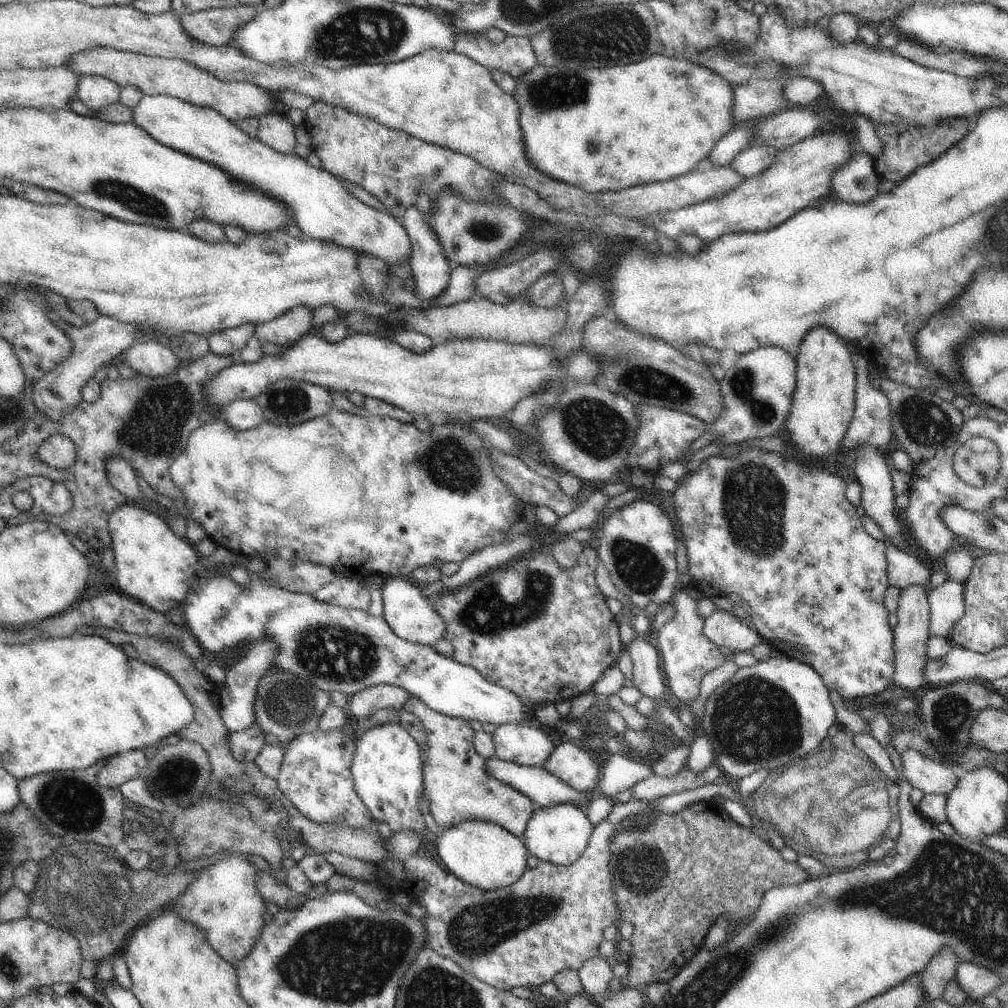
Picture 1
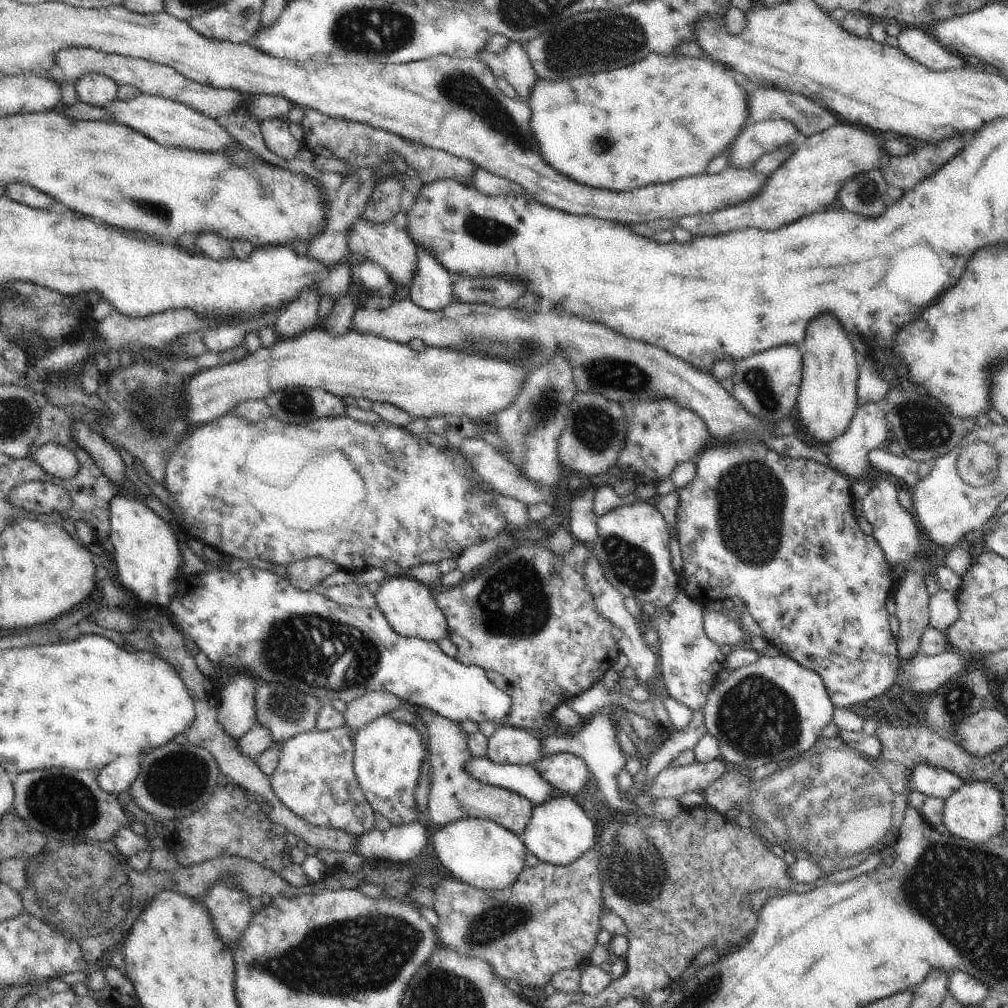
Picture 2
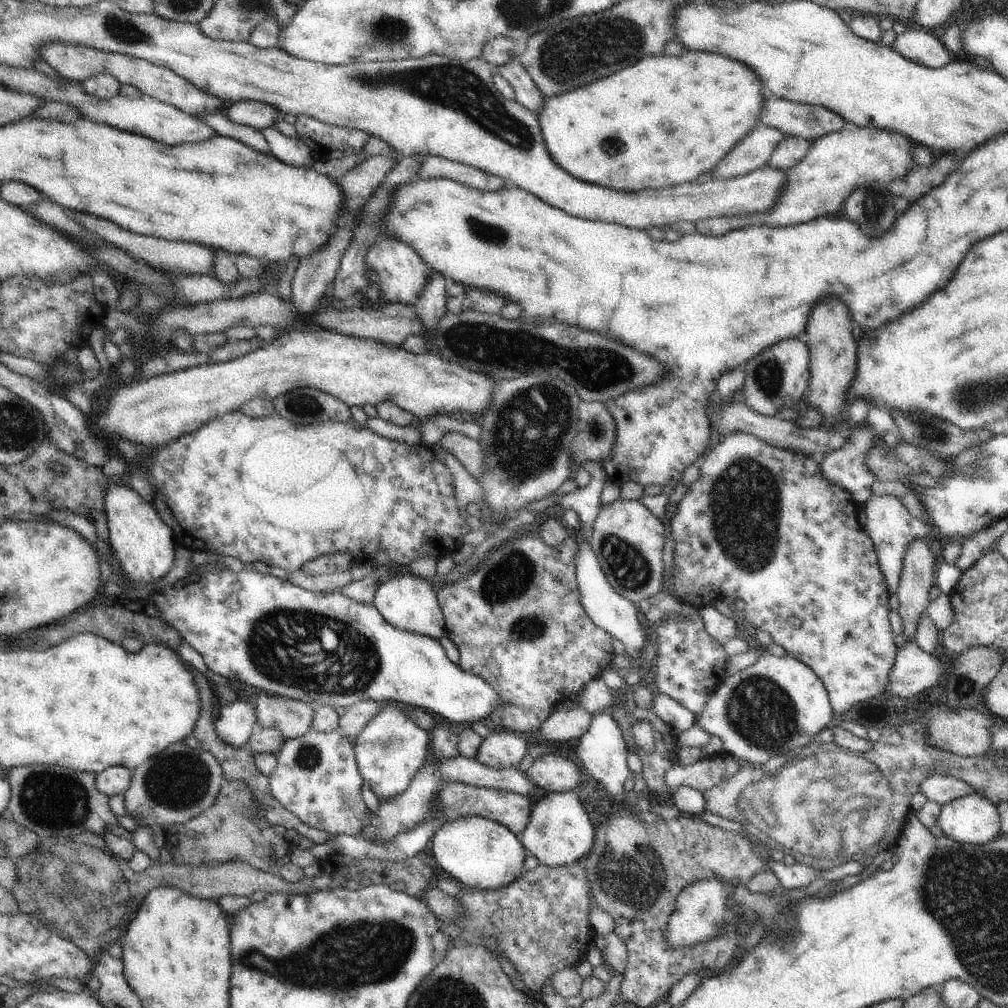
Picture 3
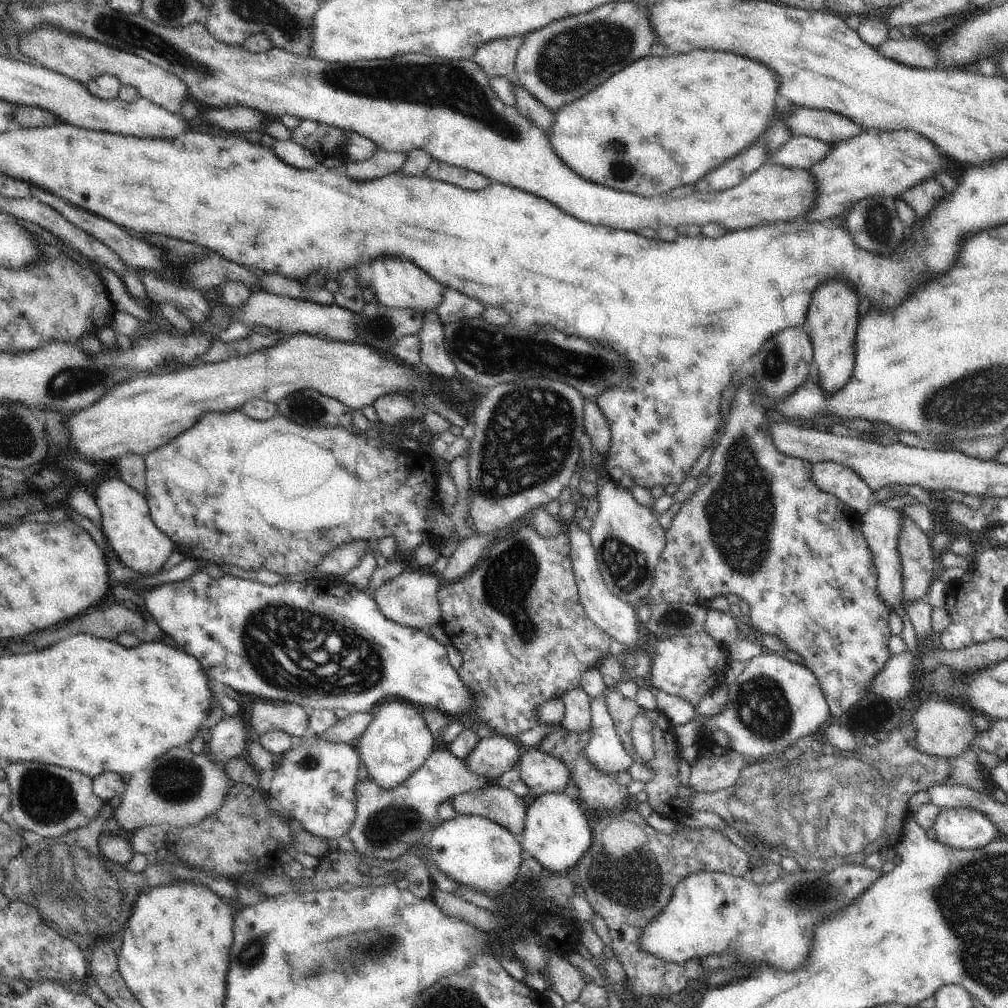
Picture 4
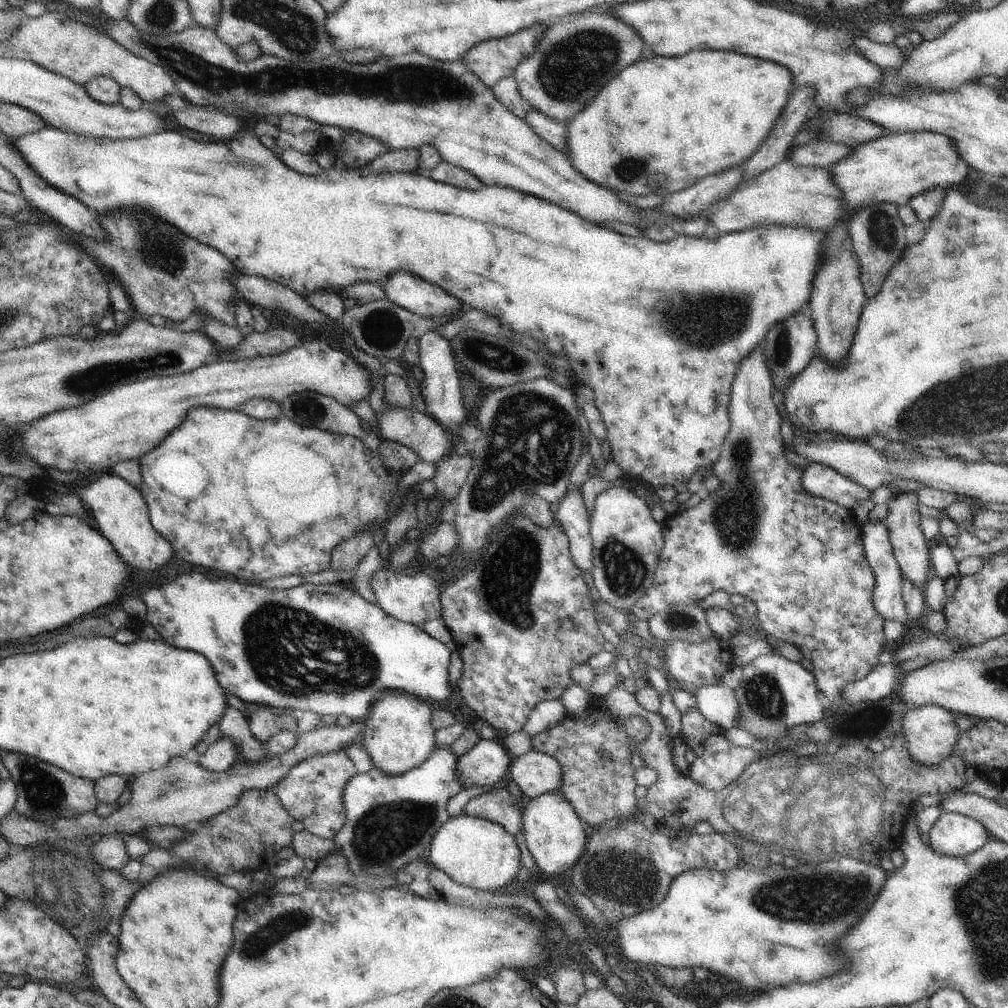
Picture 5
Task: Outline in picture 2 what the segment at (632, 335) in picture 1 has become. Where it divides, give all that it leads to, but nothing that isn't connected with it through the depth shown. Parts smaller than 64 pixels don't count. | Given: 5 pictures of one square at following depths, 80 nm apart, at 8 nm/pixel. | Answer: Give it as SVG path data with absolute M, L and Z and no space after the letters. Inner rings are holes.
M400 296L378 310L358 307L351 321L351 329L362 335L378 336L402 345L408 345L413 339L419 339L427 346L459 353L497 355L500 360L513 361L514 365L527 367L530 373L543 367L546 362L550 362L554 356L561 353L564 359L569 360L575 372L577 390L583 393L600 395L617 403L622 401L644 402L661 398L674 399L681 407L696 412L697 416L706 423L714 440L726 440L730 434L736 434L736 432L756 436L762 434L764 440L775 437L774 423L771 420L756 419L740 401L737 401L719 382L716 382L710 373L695 369L690 363L675 357L666 350L644 344L644 342L622 338L612 330L608 332L608 328L602 324L592 324L592 322L586 322L586 320L580 320L568 314L552 316L552 314L543 314L540 310L526 313L524 310L518 311L512 308L498 309L488 304L454 302L442 311L426 311L413 304L408 296Z

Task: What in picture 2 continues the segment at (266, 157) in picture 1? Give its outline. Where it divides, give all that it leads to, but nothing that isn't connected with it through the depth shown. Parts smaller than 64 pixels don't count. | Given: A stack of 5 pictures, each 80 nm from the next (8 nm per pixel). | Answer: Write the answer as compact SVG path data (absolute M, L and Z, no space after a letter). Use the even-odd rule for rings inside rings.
M141 93L140 96L129 101L123 101L116 97L111 103L100 108L103 108L109 115L112 122L141 132L162 146L196 148L196 150L220 150L220 148L227 149L228 147L239 149L242 147L209 115L158 95ZM363 214L353 227L352 232L350 232L350 252L362 254L366 260L372 260L372 262L376 262L381 267L384 267L390 282L394 284L394 287L398 288L398 296L409 295L410 287L419 270L417 246L414 246L414 244L405 231L395 228L392 221L385 224L372 225L363 218Z

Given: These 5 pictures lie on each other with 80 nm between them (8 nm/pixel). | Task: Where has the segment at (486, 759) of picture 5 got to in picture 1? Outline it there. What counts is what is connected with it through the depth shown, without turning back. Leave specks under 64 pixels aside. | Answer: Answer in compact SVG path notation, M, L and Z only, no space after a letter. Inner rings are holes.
M508 723L496 727L491 734L494 757L519 765L541 767L555 749L553 736L546 736L536 725Z

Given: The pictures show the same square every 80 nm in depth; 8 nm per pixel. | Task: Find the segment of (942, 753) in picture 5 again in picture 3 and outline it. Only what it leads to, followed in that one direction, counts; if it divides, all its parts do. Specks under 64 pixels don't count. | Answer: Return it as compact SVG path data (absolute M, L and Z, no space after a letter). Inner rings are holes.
M944 704L930 708L925 714L926 736L928 744L946 752L954 752L958 756L982 756L992 745L991 728L1000 725L999 718L996 718L990 711L970 710L948 710Z

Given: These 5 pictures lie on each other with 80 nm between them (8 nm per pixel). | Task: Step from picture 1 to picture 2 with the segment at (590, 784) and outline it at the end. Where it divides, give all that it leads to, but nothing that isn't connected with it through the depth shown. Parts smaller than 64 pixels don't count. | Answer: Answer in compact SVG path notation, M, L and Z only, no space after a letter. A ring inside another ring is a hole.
M561 752L542 758L534 764L536 772L550 786L556 790L556 794L576 796L578 790L585 787L591 774L582 757L574 753Z

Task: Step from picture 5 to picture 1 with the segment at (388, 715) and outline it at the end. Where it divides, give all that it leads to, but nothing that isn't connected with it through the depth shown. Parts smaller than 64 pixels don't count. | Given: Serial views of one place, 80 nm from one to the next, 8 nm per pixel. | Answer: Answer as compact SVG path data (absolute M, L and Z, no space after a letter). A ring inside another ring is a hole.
M384 723L370 727L361 732L354 741L355 751L351 764L354 790L370 809L374 826L377 826L377 822L385 822L389 824L393 832L412 829L418 831L421 835L426 833L427 827L419 808L419 800L424 793L424 751L420 749L418 742L400 723Z

